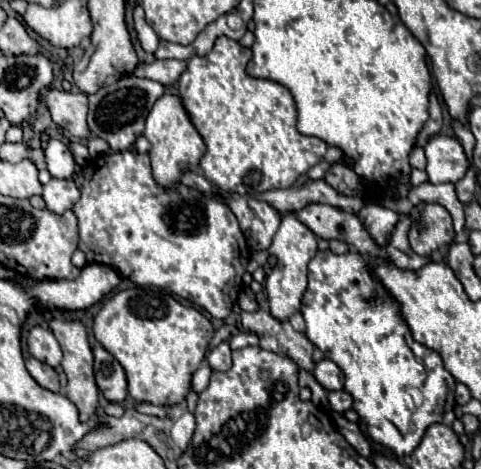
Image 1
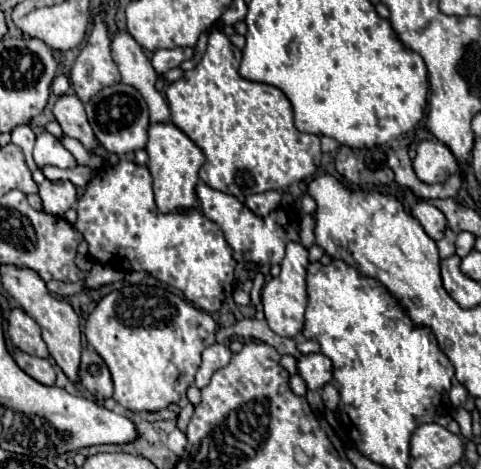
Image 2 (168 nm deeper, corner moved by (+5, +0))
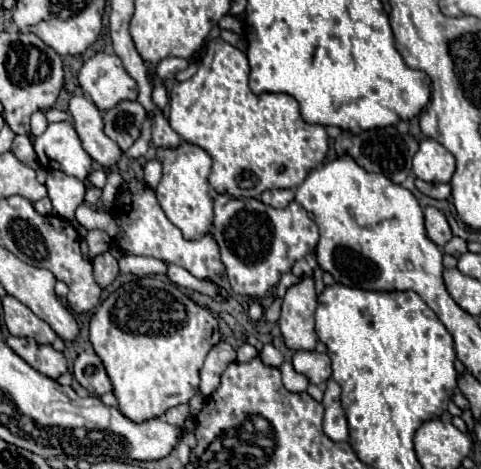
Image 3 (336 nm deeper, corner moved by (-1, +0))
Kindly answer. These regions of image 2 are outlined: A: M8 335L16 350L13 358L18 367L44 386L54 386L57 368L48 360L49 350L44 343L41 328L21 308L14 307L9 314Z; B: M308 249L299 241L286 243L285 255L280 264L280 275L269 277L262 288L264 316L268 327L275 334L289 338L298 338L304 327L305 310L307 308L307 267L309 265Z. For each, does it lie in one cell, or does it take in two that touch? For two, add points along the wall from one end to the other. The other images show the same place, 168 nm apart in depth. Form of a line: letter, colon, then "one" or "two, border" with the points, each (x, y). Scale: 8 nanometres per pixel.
A: two, border (16, 349), (19, 348), (32, 355), (47, 359)
B: one

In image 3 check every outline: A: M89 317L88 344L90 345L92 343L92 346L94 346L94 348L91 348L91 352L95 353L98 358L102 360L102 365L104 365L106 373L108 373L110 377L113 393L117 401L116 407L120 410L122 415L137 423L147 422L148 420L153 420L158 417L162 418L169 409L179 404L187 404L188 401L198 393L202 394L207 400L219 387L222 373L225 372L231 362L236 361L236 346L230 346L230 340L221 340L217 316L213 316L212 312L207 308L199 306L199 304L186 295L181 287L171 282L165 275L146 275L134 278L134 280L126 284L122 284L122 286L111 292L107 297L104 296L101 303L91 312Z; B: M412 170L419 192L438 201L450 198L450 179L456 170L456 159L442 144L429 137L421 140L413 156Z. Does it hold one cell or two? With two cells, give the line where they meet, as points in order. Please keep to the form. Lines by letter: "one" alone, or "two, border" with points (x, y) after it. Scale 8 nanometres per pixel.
A: two, border (222, 340), (218, 341), (207, 352), (199, 369), (199, 392)
B: two, border (416, 179), (432, 183), (449, 183)

